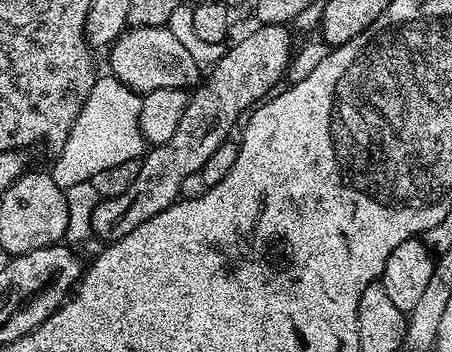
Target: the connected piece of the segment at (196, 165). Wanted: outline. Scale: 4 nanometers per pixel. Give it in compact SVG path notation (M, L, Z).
M259 25L252 33L245 34L232 49L228 48L223 56L210 66L211 74L208 75L207 82L205 77L202 84L190 94L185 115L181 115L181 123L177 123L177 131L173 131L173 139L169 139L169 143L164 145L154 146L142 158L139 174L137 179L133 179L133 183L129 183L129 191L100 200L92 217L92 231L96 238L100 237L103 243L120 241L122 237L129 235L129 231L141 227L141 223L153 219L153 215L165 211L180 200L181 183L185 183L189 175L203 172L209 155L213 155L213 151L217 151L217 147L221 147L221 143L228 140L230 133L227 132L235 124L236 126L240 124L239 113L246 114L252 107L260 104L280 84L278 81L284 80L293 56L291 31L285 25Z

